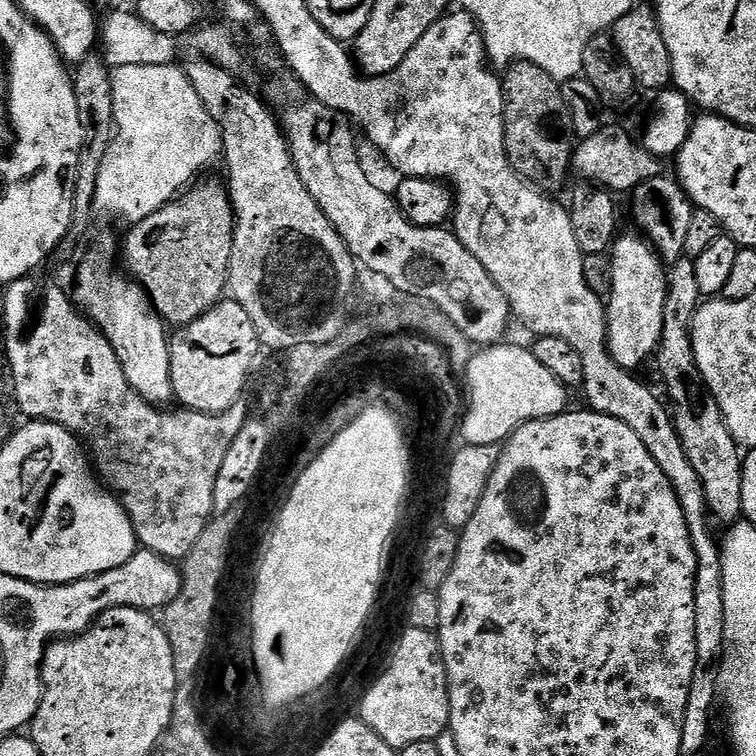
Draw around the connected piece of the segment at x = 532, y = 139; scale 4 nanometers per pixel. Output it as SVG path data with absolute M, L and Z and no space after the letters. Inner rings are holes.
M518 60L503 69L500 90L504 93L504 149L513 172L545 193L556 194L560 187L565 187L564 178L570 174L574 149L570 117L560 94L560 84L546 75L541 68L527 64L525 60Z

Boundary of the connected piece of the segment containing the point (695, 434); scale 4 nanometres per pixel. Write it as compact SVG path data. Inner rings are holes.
M676 258L667 269L668 293L666 294L666 306L664 307L664 325L660 331L660 342L654 353L654 364L660 367L660 376L664 379L664 388L668 391L667 399L670 401L670 411L672 413L672 425L676 427L676 434L682 444L682 450L694 468L694 474L704 484L704 502L708 506L709 513L716 516L736 516L741 515L740 494L741 478L740 466L742 463L742 452L738 447L736 439L730 434L724 415L711 395L705 394L701 388L700 371L694 358L692 349L692 315L696 312L702 297L698 290L698 278L696 277L696 266L691 259Z

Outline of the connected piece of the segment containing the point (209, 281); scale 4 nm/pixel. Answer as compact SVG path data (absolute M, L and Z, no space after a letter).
M200 178L195 181L187 190L180 193L176 199L169 201L164 208L159 208L154 214L150 214L150 218L140 220L137 224L131 225L127 230L128 237L122 240L122 268L131 279L141 285L147 293L148 299L151 301L157 315L165 321L171 322L173 325L183 326L197 320L201 314L208 312L216 303L219 303L225 295L228 286L228 267L230 266L230 250L232 249L232 234L236 226L236 213L232 210L232 200L228 197L228 189L223 183L220 184L216 180L204 180Z

